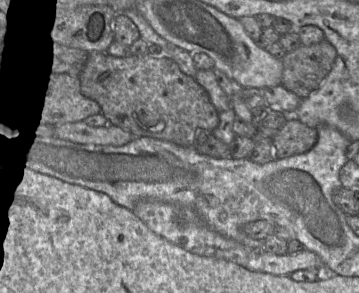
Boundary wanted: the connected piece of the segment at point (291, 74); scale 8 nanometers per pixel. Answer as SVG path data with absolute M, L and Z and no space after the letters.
M325 39L309 46L299 46L281 59L281 85L301 99L308 97L331 71L336 56L336 48Z

